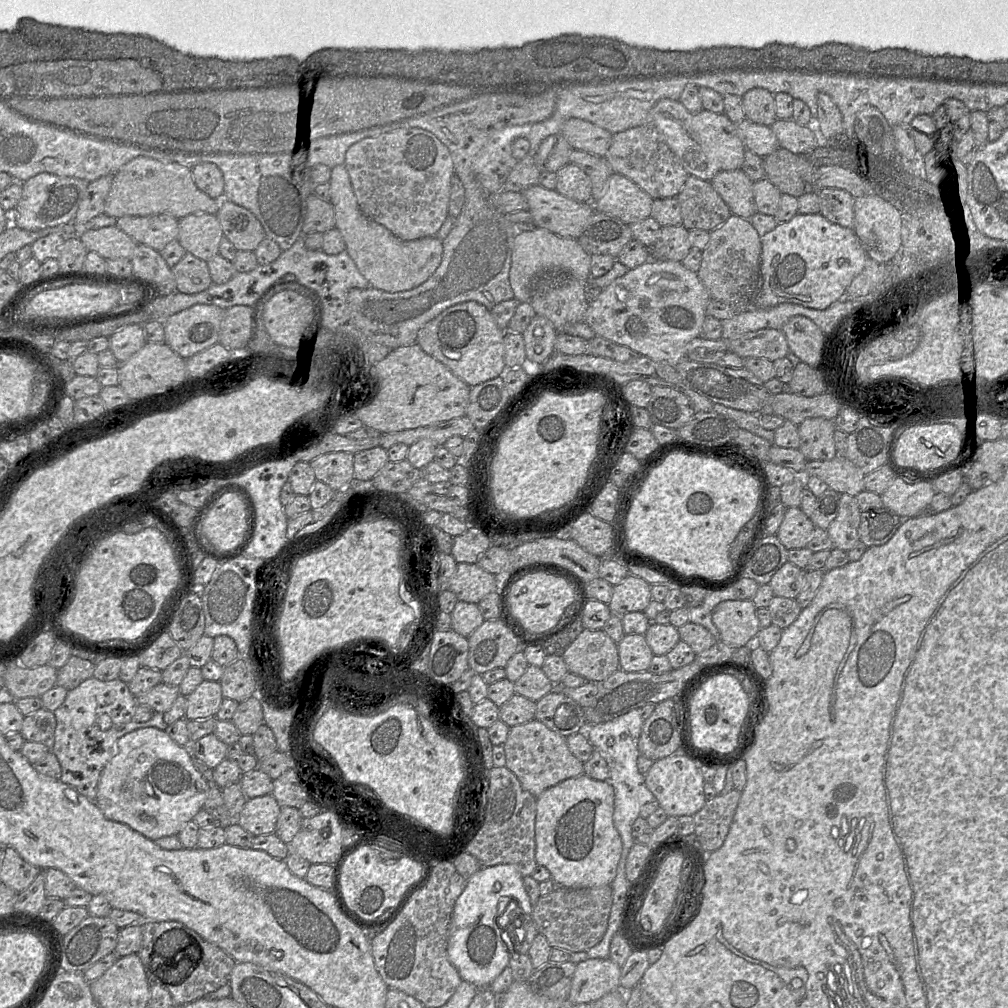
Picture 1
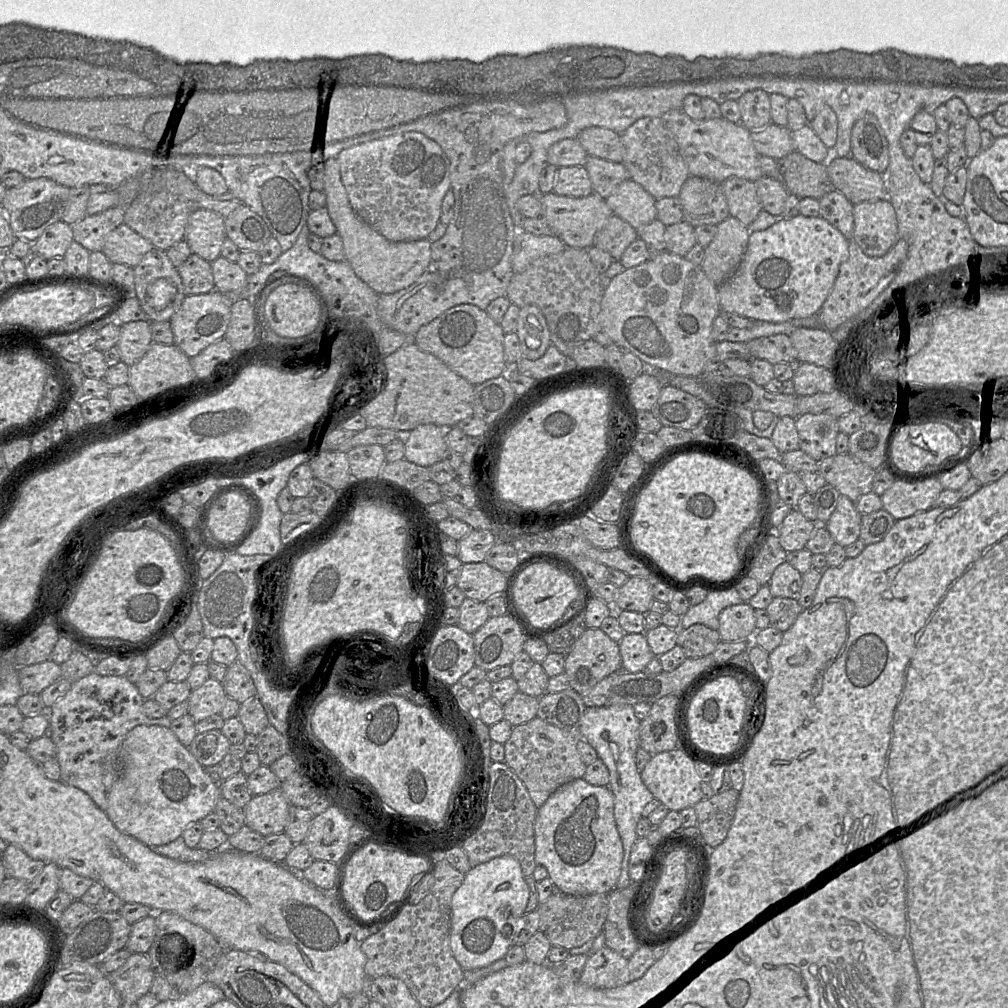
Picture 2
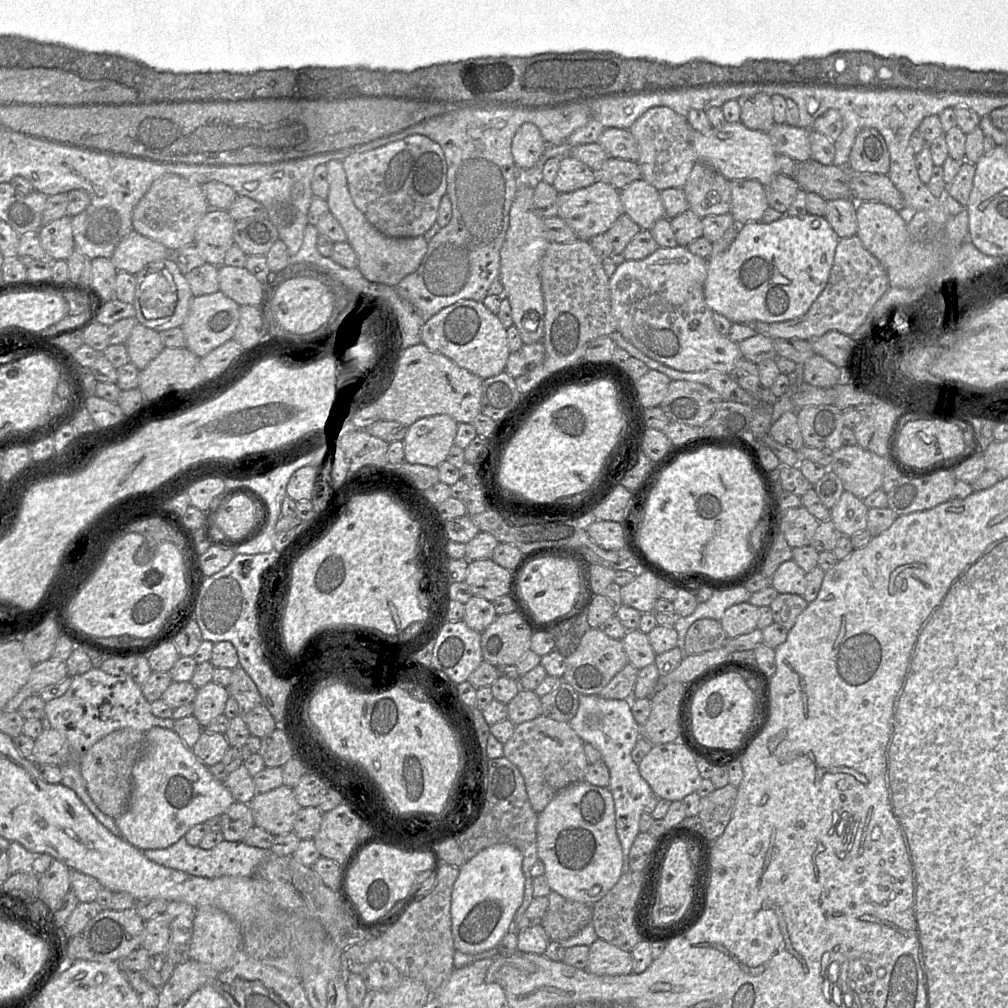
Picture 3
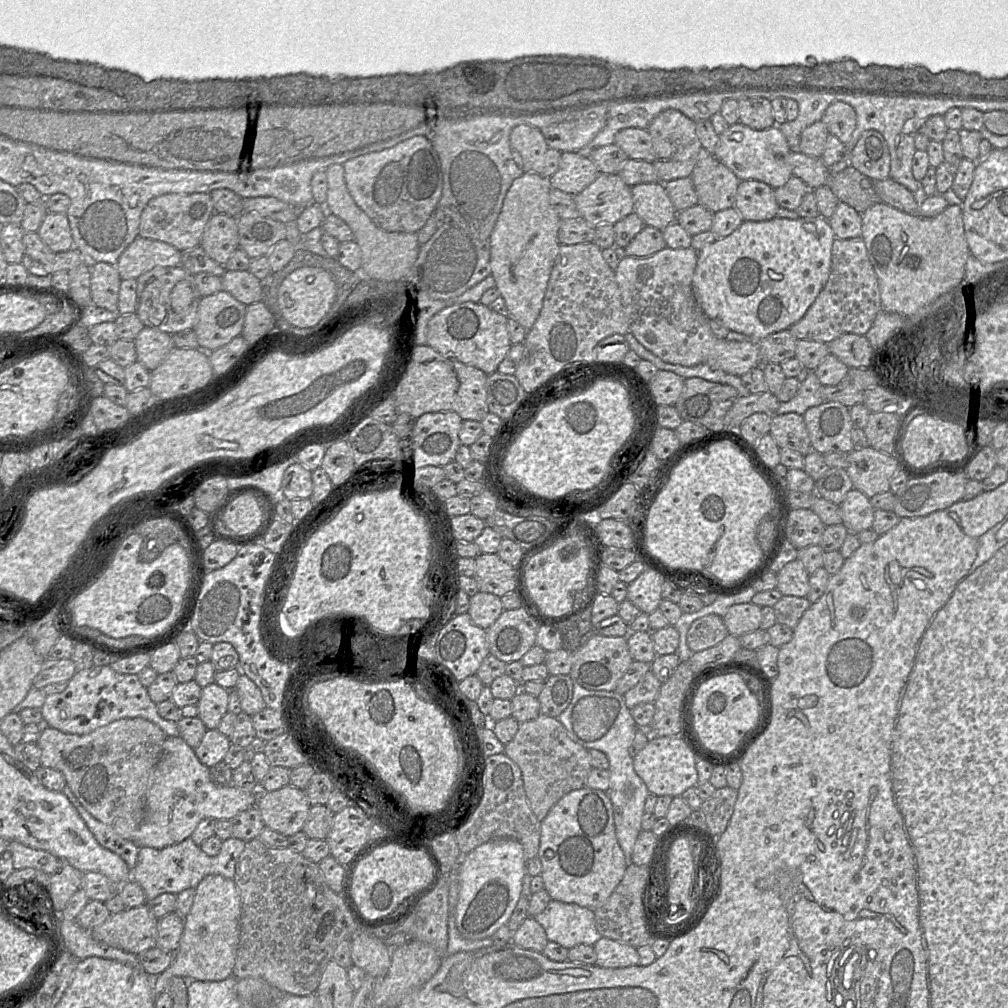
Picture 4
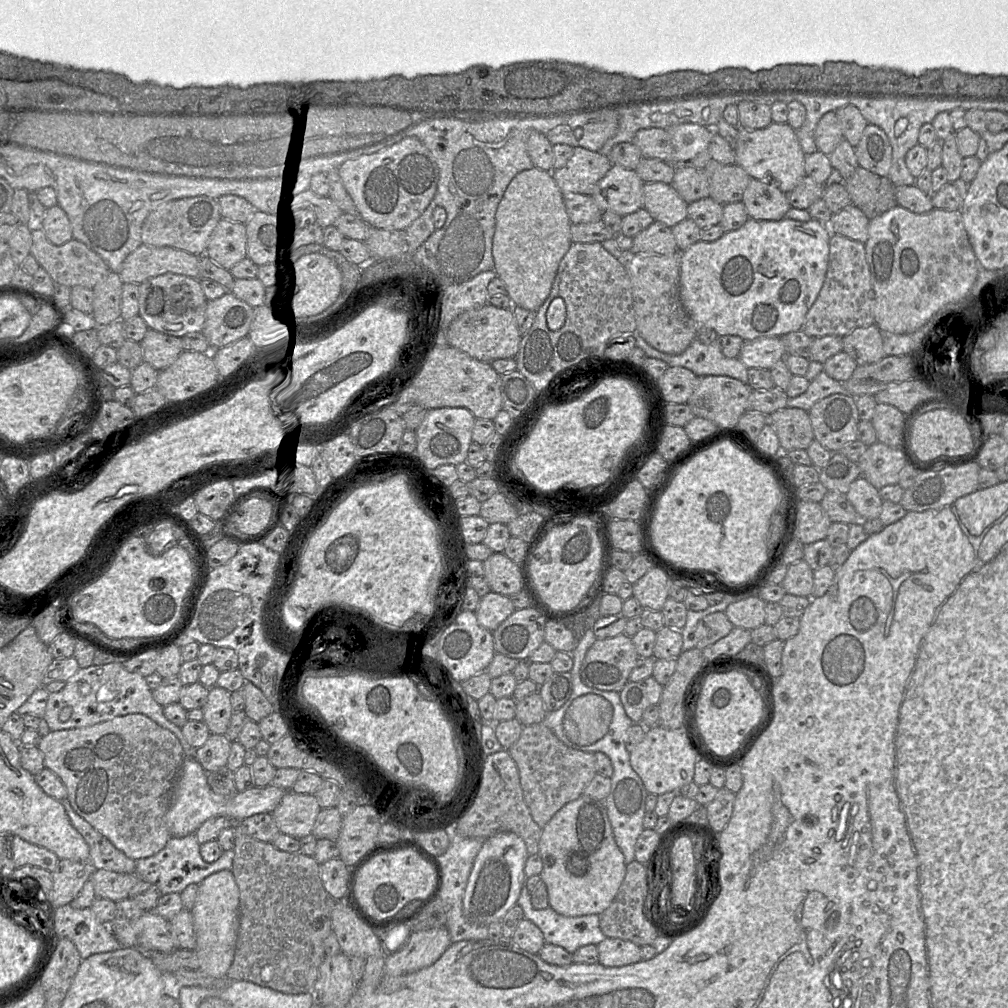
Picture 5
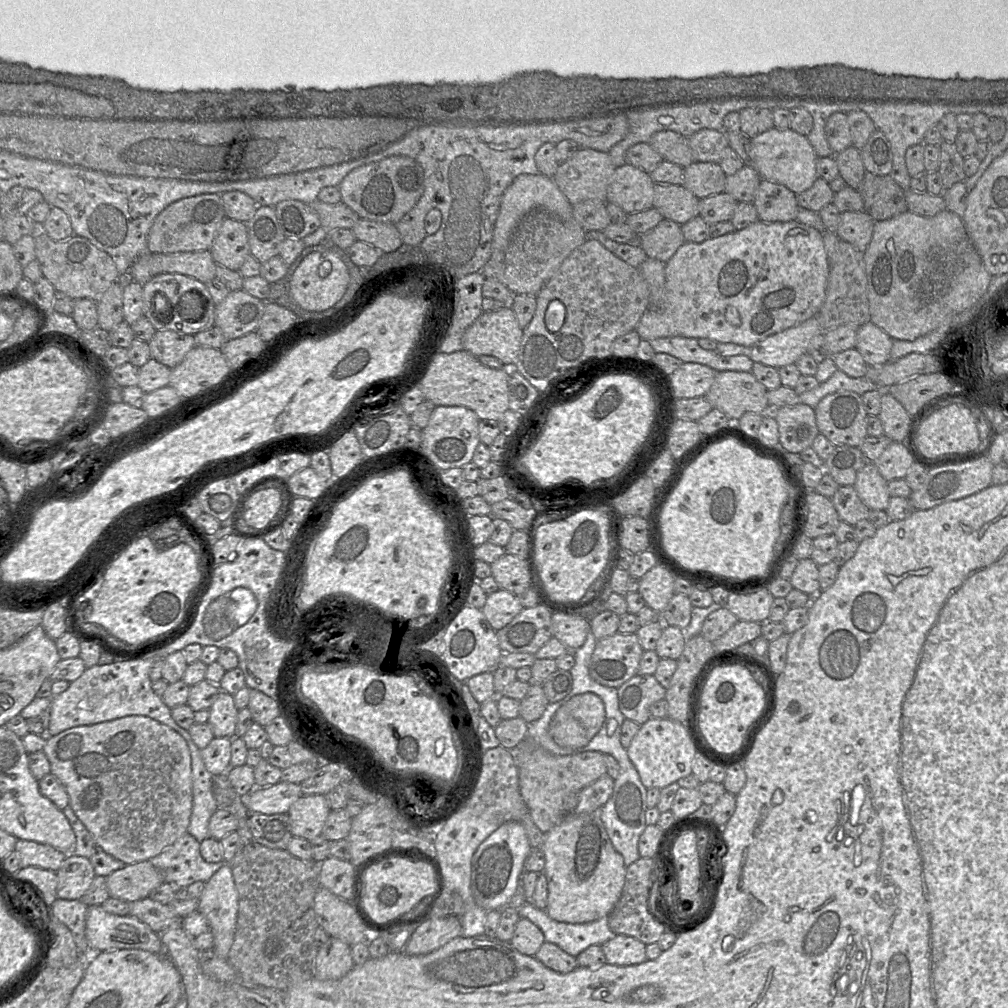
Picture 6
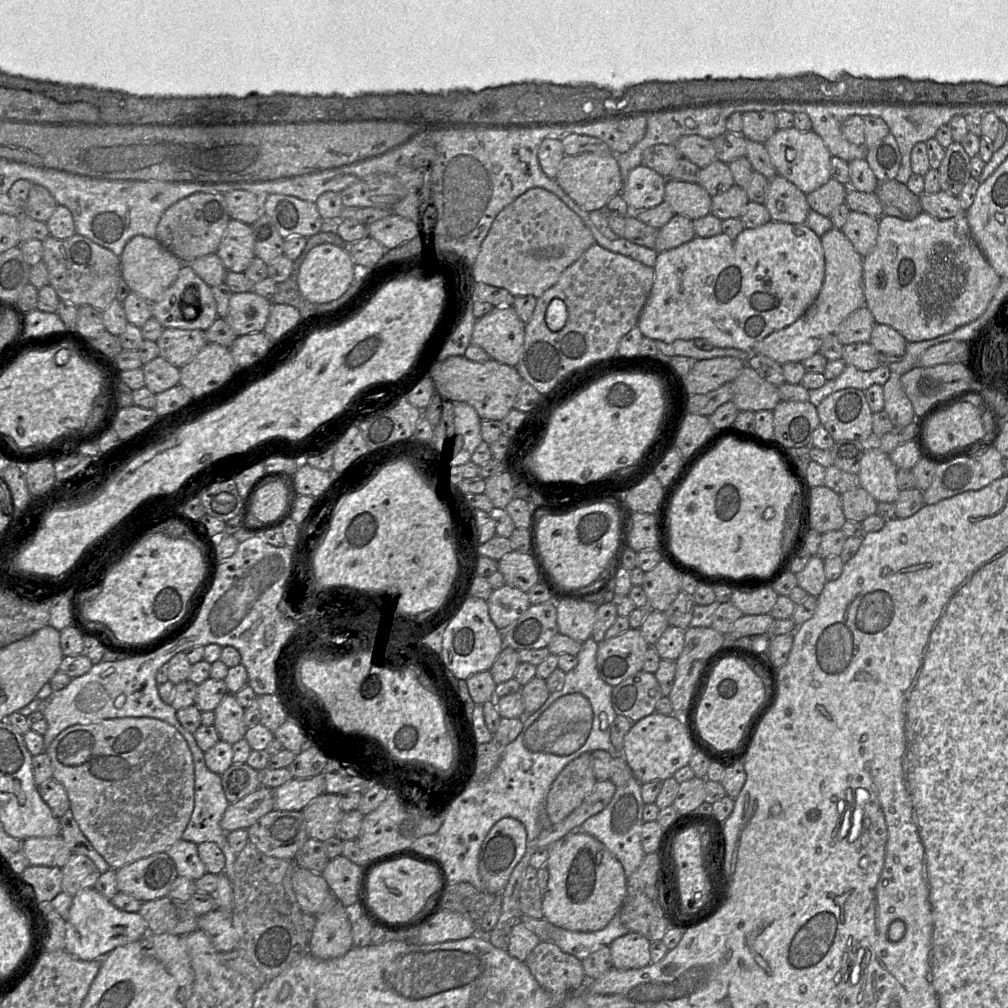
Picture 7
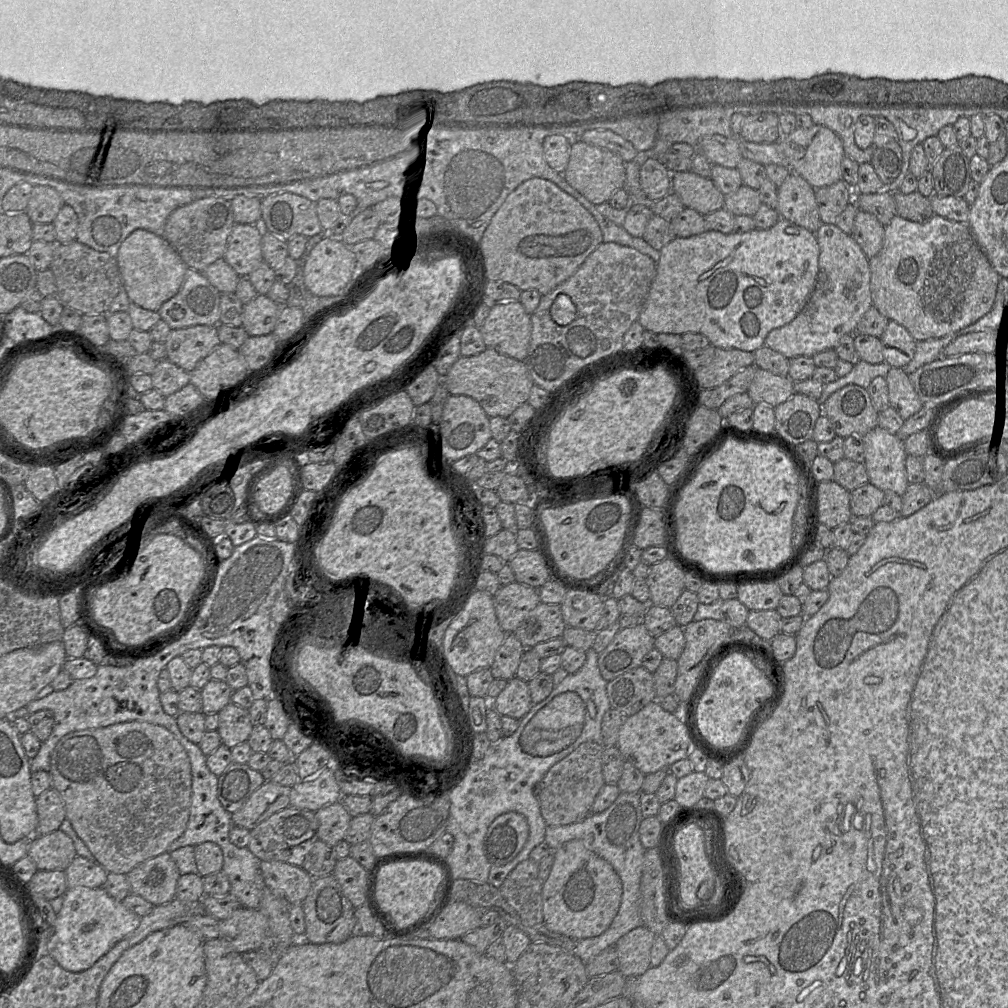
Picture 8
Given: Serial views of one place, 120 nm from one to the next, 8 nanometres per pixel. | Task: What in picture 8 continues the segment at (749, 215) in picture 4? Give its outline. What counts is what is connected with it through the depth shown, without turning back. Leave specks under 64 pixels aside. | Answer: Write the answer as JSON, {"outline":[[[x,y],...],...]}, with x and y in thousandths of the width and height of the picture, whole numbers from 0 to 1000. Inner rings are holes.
{"outline":[[[785,172],[772,186],[774,215],[809,231],[815,222],[809,190],[810,188],[798,177]]]}

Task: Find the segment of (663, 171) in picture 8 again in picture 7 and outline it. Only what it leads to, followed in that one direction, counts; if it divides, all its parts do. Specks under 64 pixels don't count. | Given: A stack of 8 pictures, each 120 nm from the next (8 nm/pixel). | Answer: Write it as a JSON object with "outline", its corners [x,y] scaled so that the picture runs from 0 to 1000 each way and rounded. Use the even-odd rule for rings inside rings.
{"outline":[[[635,163],[623,174],[616,192],[626,210],[648,206],[660,198],[662,177]]]}

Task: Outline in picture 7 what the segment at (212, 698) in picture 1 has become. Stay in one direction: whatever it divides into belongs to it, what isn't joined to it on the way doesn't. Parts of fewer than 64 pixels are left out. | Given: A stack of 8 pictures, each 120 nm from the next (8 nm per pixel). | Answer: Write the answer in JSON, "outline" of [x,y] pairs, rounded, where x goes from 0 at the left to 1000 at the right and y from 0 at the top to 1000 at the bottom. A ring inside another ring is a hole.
{"outline":[[[225,688],[211,706],[211,720],[216,726],[217,733],[230,739],[242,732],[246,723],[241,716],[242,702],[231,688]]]}

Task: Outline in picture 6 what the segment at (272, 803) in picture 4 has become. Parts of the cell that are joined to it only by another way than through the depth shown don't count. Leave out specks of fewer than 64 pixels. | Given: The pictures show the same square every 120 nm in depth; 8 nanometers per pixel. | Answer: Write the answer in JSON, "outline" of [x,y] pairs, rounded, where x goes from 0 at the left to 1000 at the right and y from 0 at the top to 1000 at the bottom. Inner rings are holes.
{"outline":[[[321,789],[298,790],[285,806],[290,829],[310,833],[318,828],[327,804]]]}

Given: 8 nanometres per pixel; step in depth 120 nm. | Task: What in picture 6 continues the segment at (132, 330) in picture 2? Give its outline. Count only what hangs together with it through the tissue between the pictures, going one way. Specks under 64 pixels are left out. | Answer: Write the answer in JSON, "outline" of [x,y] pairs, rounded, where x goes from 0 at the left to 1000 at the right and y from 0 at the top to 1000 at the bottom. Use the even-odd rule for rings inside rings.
{"outline":[[[155,327],[147,339],[150,355],[171,366],[193,344],[192,332]]]}

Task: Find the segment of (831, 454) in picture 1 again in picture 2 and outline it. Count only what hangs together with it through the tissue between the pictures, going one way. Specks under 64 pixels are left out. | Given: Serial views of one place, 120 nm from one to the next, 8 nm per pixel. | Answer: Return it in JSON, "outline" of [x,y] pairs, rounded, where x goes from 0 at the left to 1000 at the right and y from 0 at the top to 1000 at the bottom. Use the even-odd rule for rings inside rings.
{"outline":[[[798,411],[791,414],[793,445],[810,457],[829,451],[831,415],[821,411]]]}

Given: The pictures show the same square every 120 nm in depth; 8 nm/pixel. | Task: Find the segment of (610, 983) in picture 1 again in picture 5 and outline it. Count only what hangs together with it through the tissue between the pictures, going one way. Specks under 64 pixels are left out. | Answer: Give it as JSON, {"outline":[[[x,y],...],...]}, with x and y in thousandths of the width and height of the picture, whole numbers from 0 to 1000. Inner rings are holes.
{"outline":[[[601,930],[592,938],[594,955],[602,959],[629,956],[637,952],[635,938],[623,933]]]}

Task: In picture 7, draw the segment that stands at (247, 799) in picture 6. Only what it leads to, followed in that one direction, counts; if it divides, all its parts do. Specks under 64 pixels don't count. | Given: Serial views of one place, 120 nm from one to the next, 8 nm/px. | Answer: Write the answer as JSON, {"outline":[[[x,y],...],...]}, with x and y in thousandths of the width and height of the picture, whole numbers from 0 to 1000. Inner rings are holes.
{"outline":[[[319,767],[308,772],[290,772],[271,783],[272,803],[299,805],[313,791],[322,787]]]}

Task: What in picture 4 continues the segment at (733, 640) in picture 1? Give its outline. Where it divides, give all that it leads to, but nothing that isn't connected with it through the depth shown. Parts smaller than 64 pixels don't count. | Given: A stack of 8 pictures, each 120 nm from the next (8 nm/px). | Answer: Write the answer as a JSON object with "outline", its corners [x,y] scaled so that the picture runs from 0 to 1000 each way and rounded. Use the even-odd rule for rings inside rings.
{"outline":[[[747,597],[728,599],[717,615],[724,629],[736,631],[754,623],[756,602]]]}

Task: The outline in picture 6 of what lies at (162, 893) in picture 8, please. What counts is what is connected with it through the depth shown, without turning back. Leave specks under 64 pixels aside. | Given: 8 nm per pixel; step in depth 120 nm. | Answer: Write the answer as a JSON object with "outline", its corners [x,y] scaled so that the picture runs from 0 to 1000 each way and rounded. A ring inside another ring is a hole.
{"outline":[[[148,853],[125,858],[105,870],[108,890],[125,895],[147,890],[162,875],[162,866]]]}

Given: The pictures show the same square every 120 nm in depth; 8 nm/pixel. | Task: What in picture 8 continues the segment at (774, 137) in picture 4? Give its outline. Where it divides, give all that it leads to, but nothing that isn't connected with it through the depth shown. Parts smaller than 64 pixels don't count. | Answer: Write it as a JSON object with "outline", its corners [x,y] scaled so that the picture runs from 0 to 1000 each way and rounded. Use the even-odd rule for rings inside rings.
{"outline":[[[810,123],[804,127],[790,127],[782,134],[775,132],[772,142],[781,158],[781,166],[786,172],[798,177],[808,188],[823,185],[835,179],[834,162],[838,156],[838,150],[833,136],[822,127]]]}

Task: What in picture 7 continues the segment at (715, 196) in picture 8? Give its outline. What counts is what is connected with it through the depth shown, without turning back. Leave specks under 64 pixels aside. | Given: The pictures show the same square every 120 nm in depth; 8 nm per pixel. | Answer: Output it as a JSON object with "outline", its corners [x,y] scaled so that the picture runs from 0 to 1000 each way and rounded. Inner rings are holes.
{"outline":[[[662,177],[660,183],[660,198],[670,212],[686,218],[705,211],[706,194],[695,184]]]}

